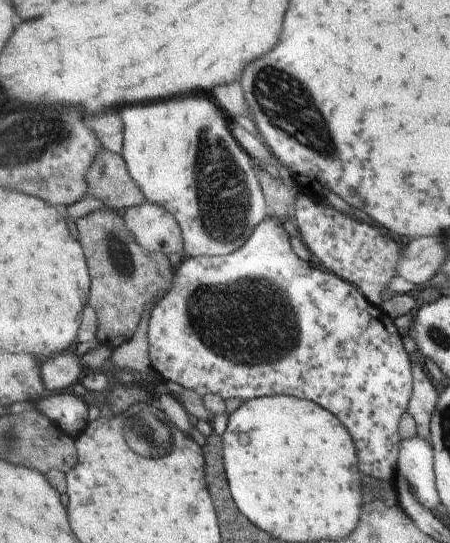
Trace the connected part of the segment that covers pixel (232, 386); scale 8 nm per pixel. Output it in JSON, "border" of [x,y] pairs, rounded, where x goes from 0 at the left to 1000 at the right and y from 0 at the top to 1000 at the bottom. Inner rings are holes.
{"border":[[[591,398],[571,416],[562,435],[529,462],[500,471],[440,471],[438,475],[404,477],[389,492],[389,517],[380,538],[340,569],[331,587],[331,657],[340,681],[344,681],[364,702],[378,700],[400,707],[411,716],[422,716],[447,729],[460,726],[491,727],[498,735],[529,731],[540,740],[584,733],[587,729],[653,729],[662,735],[689,735],[702,738],[733,761],[747,761],[764,783],[773,783],[773,794],[791,816],[798,834],[798,858],[809,873],[831,880],[853,882],[876,897],[876,882],[887,864],[889,831],[889,775],[893,764],[909,753],[913,727],[918,726],[918,665],[900,639],[896,617],[878,597],[878,591],[842,565],[836,565],[784,521],[751,510],[744,503],[720,503],[702,492],[673,481],[653,466],[644,451],[644,433],[631,422],[631,405],[622,407],[613,398]],[[569,624],[640,624],[640,632],[609,632],[609,628],[569,628]]]}

